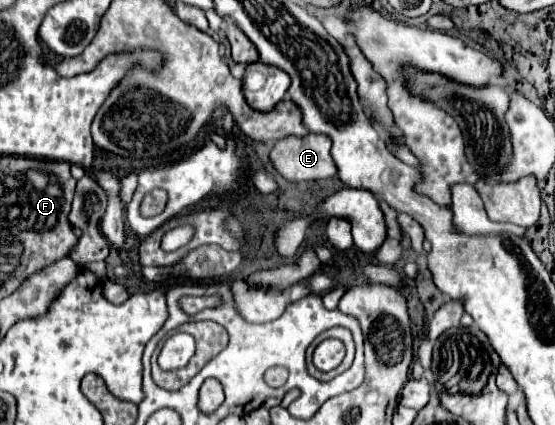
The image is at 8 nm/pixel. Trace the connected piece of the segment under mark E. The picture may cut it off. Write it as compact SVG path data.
M309 133L307 137L285 137L271 149L271 163L289 181L325 181L337 175L335 161L331 157L331 141L323 133Z

